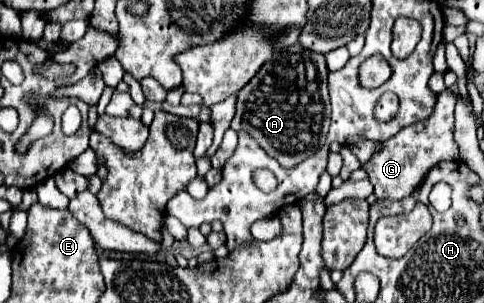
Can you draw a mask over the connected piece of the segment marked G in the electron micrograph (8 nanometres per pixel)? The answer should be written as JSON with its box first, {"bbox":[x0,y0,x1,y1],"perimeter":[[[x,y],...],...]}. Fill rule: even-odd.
{"bbox":[361,90,459,199],"perimeter":[[[448,90],[438,94],[437,105],[429,121],[419,121],[401,129],[397,135],[387,139],[367,163],[361,165],[375,187],[377,199],[403,199],[413,193],[413,189],[423,181],[433,165],[437,165],[439,161],[459,159],[459,149],[453,139],[455,104],[456,98]]]}

